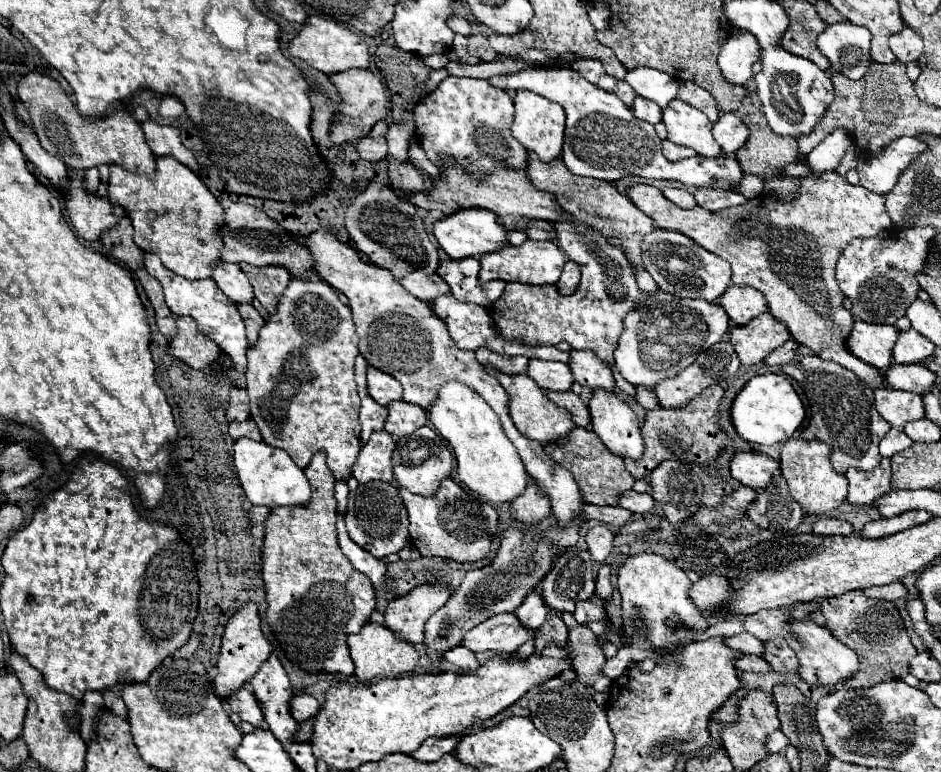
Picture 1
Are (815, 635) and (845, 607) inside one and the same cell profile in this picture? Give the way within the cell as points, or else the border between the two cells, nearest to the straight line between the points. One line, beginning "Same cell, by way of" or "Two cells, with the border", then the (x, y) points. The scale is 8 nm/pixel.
Two cells, with the border (825, 627), (842, 644), (854, 650), (861, 662), (861, 670), (858, 670), (858, 674), (850, 678), (844, 687)

